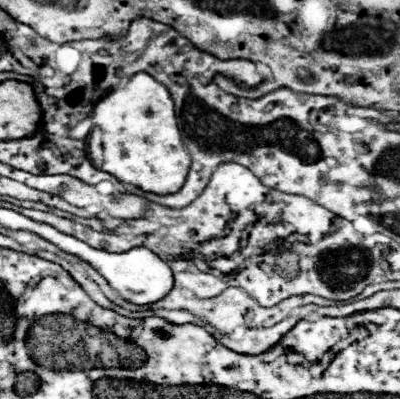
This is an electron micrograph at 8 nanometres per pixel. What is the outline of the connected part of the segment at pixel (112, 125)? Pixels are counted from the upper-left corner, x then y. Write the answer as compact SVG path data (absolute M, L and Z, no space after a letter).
M135 73L125 87L113 89L93 107L91 119L103 131L103 163L97 169L111 173L121 183L131 183L157 195L181 189L191 157L181 143L173 97L169 97L165 85L147 73Z

